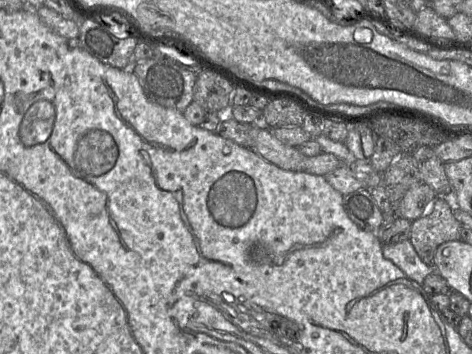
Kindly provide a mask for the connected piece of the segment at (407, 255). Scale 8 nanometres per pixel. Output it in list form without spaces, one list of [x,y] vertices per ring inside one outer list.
[[[408,239],[396,244],[383,244],[382,253],[384,258],[394,263],[408,278],[420,285],[434,271],[434,268],[422,261]]]

